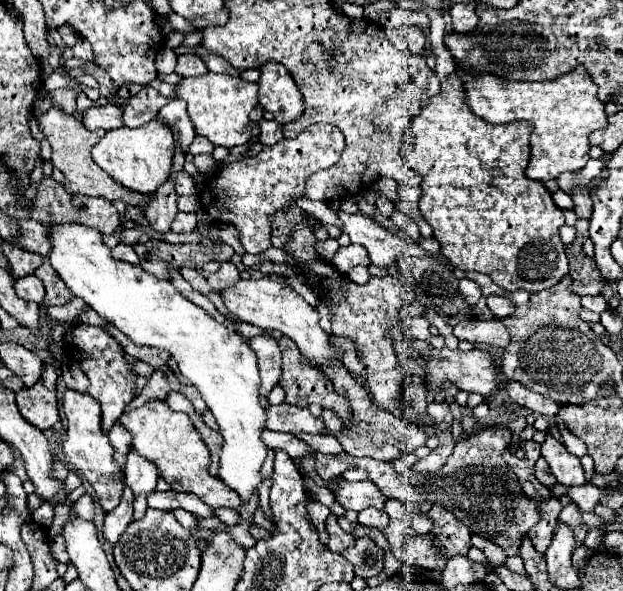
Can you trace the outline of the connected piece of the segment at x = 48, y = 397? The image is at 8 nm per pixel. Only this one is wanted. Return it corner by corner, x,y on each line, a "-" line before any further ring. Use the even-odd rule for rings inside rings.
50,365
42,369
42,377
38,385
30,389
20,389
16,393
16,405
20,413
34,423
40,431
46,431
58,423
58,407
56,407
56,377
58,371

